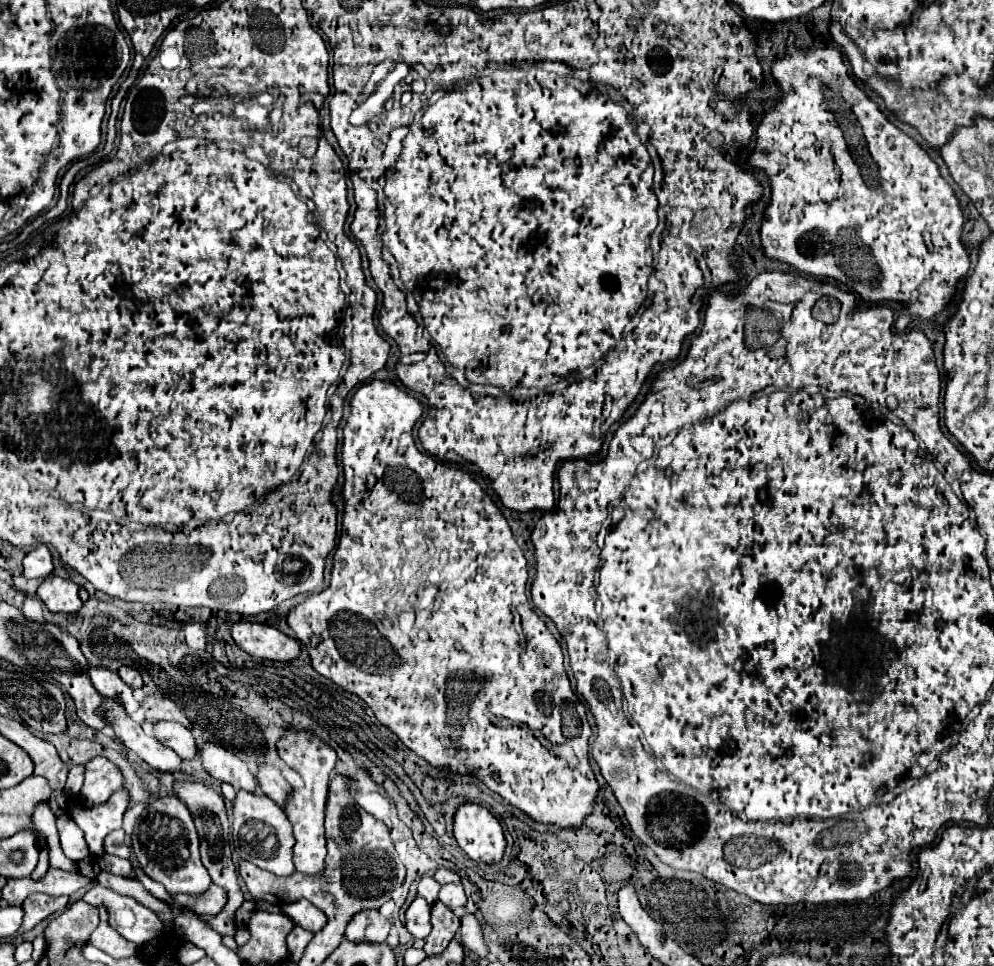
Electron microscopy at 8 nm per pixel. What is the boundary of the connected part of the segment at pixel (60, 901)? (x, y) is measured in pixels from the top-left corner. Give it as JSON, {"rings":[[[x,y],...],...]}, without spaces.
{"rings":[[[46,894],[28,896],[22,904],[24,918],[22,918],[22,926],[18,928],[18,934],[32,930],[38,922],[48,918],[50,914],[64,910],[66,904],[68,904],[68,896],[46,896]]]}

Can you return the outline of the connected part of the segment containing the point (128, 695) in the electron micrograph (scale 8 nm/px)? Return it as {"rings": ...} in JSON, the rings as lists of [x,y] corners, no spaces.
{"rings":[[[90,666],[88,668],[88,676],[94,684],[94,688],[102,694],[102,696],[108,696],[108,698],[116,698],[128,714],[132,714],[130,710],[136,710],[138,704],[132,696],[132,688],[118,676],[118,672],[112,672],[108,668],[102,668],[102,666]]]}

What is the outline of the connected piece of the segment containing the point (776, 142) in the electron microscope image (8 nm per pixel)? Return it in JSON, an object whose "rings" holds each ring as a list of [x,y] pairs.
{"rings":[[[794,36],[786,40],[786,52],[776,56],[776,62],[772,64],[772,78],[778,86],[778,98],[774,100],[774,106],[766,106],[762,120],[758,122],[756,130],[756,148],[748,156],[748,164],[756,170],[762,170],[770,180],[770,204],[764,210],[762,226],[760,226],[760,246],[766,258],[784,262],[796,272],[804,272],[808,276],[816,278],[834,278],[838,284],[846,286],[846,290],[856,294],[868,294],[862,298],[868,304],[886,304],[886,302],[898,302],[904,306],[904,314],[896,320],[896,330],[906,330],[912,320],[934,320],[938,314],[942,314],[956,296],[958,282],[966,276],[970,268],[970,256],[960,240],[962,228],[964,228],[964,214],[960,208],[960,200],[956,198],[950,184],[940,176],[938,164],[928,156],[928,152],[910,136],[906,136],[902,130],[898,130],[894,124],[888,122],[888,118],[880,112],[876,102],[872,102],[866,92],[848,76],[846,64],[842,62],[842,52],[838,48],[796,48]]]}

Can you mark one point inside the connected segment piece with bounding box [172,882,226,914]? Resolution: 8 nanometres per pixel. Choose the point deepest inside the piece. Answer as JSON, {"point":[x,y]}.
{"point":[212,900]}

